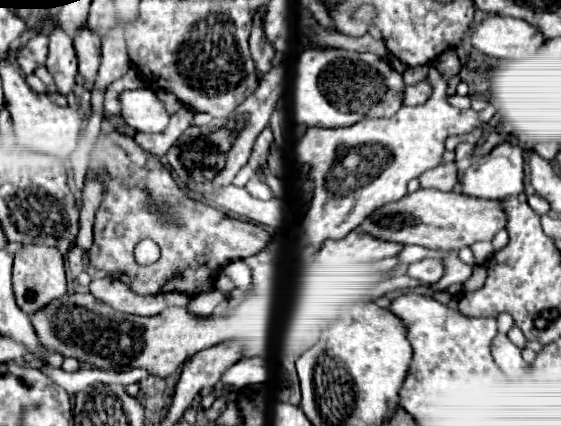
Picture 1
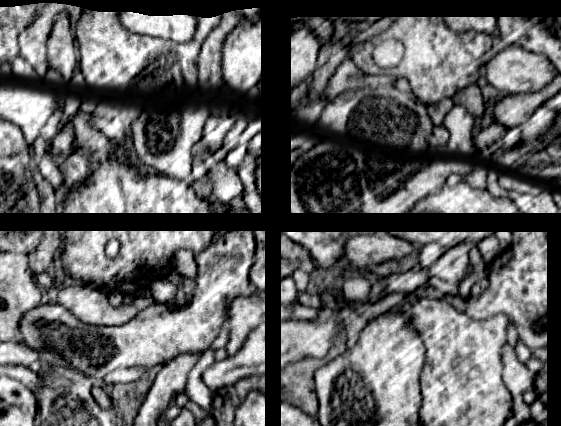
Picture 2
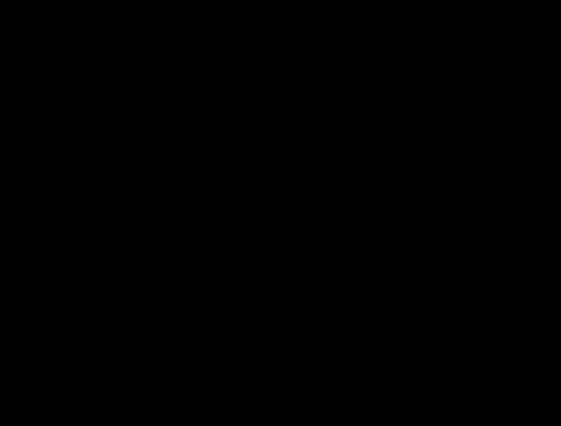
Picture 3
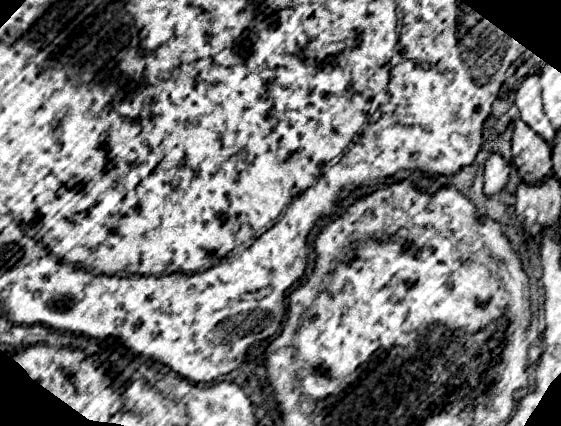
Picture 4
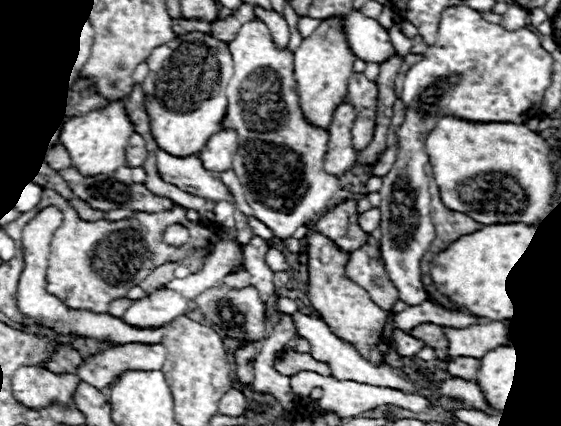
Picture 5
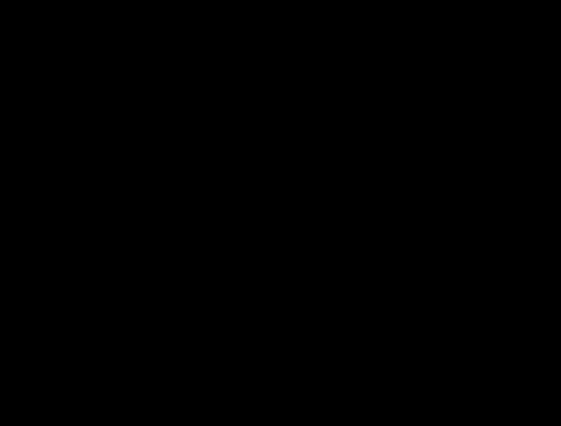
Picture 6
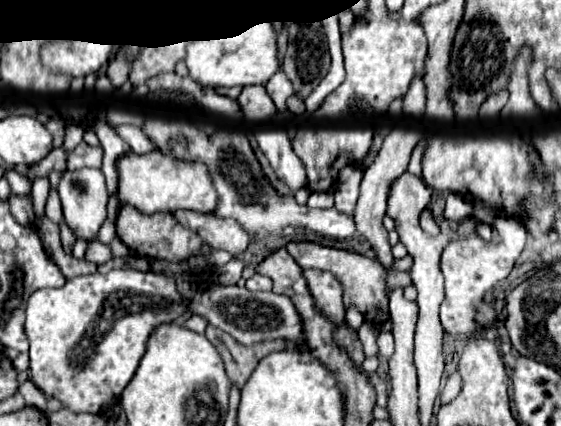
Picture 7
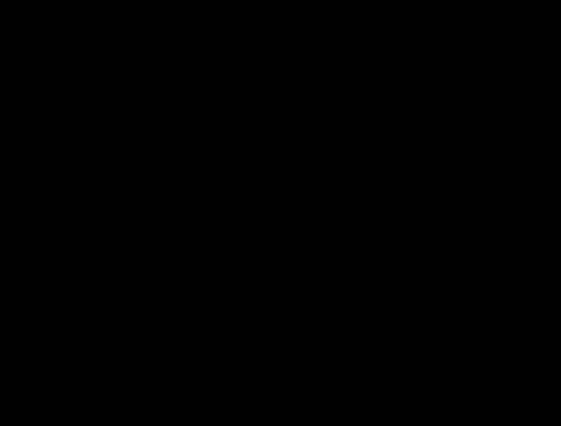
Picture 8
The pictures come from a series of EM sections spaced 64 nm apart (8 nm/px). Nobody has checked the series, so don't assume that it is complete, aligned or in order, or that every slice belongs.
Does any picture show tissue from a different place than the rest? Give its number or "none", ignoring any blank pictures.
4

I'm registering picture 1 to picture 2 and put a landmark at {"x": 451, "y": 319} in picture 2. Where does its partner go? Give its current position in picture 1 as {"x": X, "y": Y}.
{"x": 438, "y": 315}

